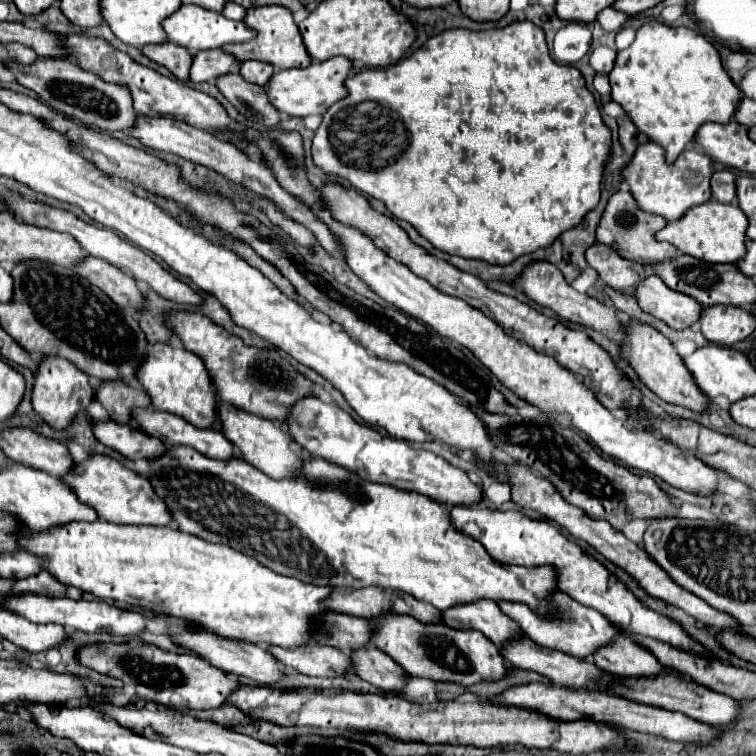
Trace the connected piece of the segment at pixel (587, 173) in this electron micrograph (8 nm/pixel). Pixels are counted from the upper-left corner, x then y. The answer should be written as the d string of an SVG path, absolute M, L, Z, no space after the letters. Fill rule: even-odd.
M513 22L497 30L445 30L409 58L389 66L363 70L345 82L349 96L335 102L315 132L311 154L315 164L333 176L345 178L359 192L381 200L385 208L399 220L409 222L435 248L461 258L477 258L489 264L511 264L513 260L551 246L563 232L581 224L587 212L597 208L601 196L601 180L607 160L611 158L611 132L603 124L593 94L585 86L585 78L573 66L561 66L549 56L545 34L533 22Z

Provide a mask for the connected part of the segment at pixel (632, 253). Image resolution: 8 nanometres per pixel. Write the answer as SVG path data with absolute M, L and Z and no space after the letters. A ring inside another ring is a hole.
M615 192L611 198L609 198L609 204L605 208L605 214L601 218L601 224L597 228L597 242L605 244L605 246L611 246L619 256L627 258L627 260L635 260L635 262L641 262L643 266L651 266L651 264L661 264L665 260L675 260L679 258L679 250L671 244L659 244L655 240L655 234L667 226L667 220L663 216L657 216L657 214L649 214L649 212L643 212L633 194L631 192Z

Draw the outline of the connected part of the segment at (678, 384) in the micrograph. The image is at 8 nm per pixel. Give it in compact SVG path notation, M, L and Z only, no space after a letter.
M631 322L631 336L627 340L621 340L621 354L623 358L635 368L639 378L665 402L677 404L683 408L689 408L691 412L707 412L709 410L709 398L699 390L695 378L691 372L687 372L687 366L671 340L667 340L661 332L657 332L653 326Z

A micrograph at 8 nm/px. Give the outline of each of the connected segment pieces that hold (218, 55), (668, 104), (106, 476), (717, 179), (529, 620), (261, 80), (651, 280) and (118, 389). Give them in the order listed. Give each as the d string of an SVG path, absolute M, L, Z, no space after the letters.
M223 50L197 52L191 66L191 82L211 82L219 76L229 74L235 64L239 64L239 60Z
M657 20L643 24L635 34L633 44L617 52L617 62L609 74L609 82L613 100L623 106L623 110L631 116L633 124L645 136L649 136L651 142L665 148L669 164L673 164L677 156L685 150L685 146L695 140L697 130L705 122L727 124L741 102L741 90L725 72L719 50L711 42L707 42L701 34L689 28L671 28Z
M91 454L87 462L77 464L71 472L61 476L61 482L67 484L79 498L79 502L91 506L99 518L113 524L153 524L167 526L171 524L171 516L167 516L167 508L163 508L163 500L155 496L151 484L141 474L121 466L115 458L105 454Z
M729 170L713 172L711 178L713 188L713 200L721 204L735 204L737 202L737 176Z
M553 592L549 606L555 608L555 616L553 618L543 618L537 612L533 612L531 608L527 608L527 604L519 604L519 602L507 602L507 600L499 600L499 608L511 616L511 620L515 620L523 632L527 632L527 636L537 642L539 646L547 646L547 648L555 648L559 652L571 654L575 658L589 658L591 652L595 652L595 648L615 640L619 634L617 630L609 624L609 620L595 612L593 608L587 608L583 604L579 604L577 600L573 600L571 596L563 594L563 592Z
M247 60L247 62L241 62L241 76L247 80L247 82L253 82L253 84L259 84L259 86L267 86L271 76L273 76L275 68L267 62L261 62L261 60Z
M659 276L645 278L639 288L635 288L635 298L639 306L651 316L663 320L675 330L685 330L699 322L703 306L691 296L671 290Z
M105 380L97 386L95 390L95 400L109 412L109 416L115 420L115 422L131 422L131 410L133 408L139 408L139 406L149 406L149 396L147 392L143 392L143 388L139 384L127 384L123 380Z

